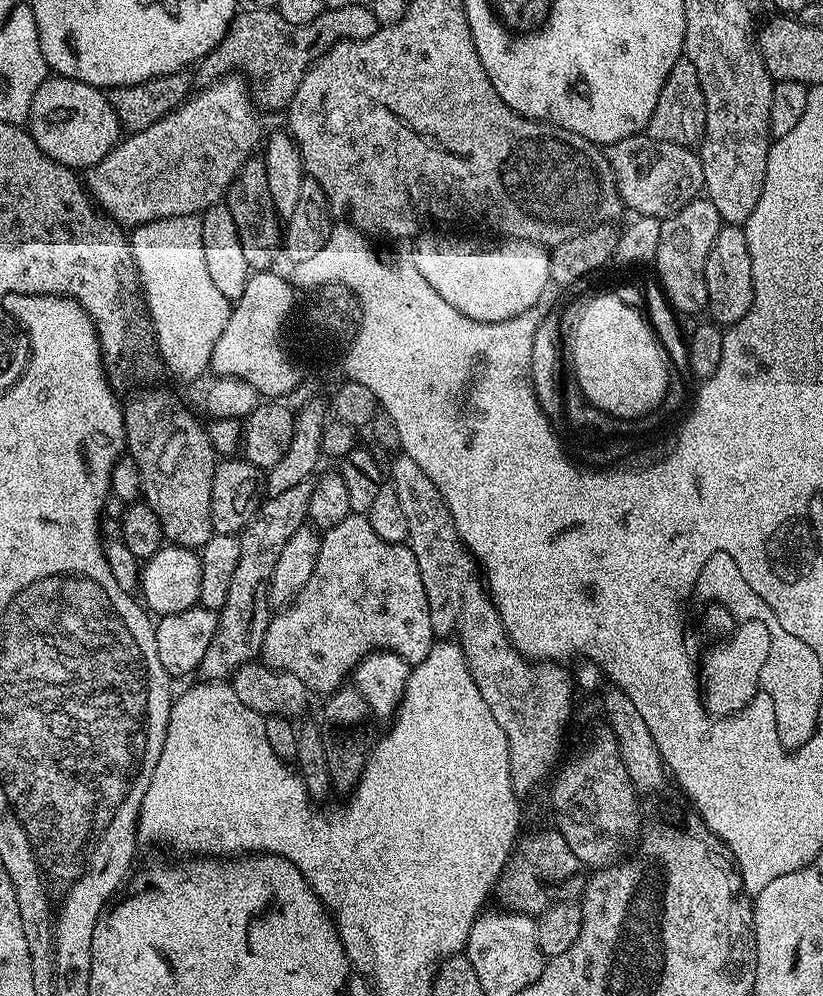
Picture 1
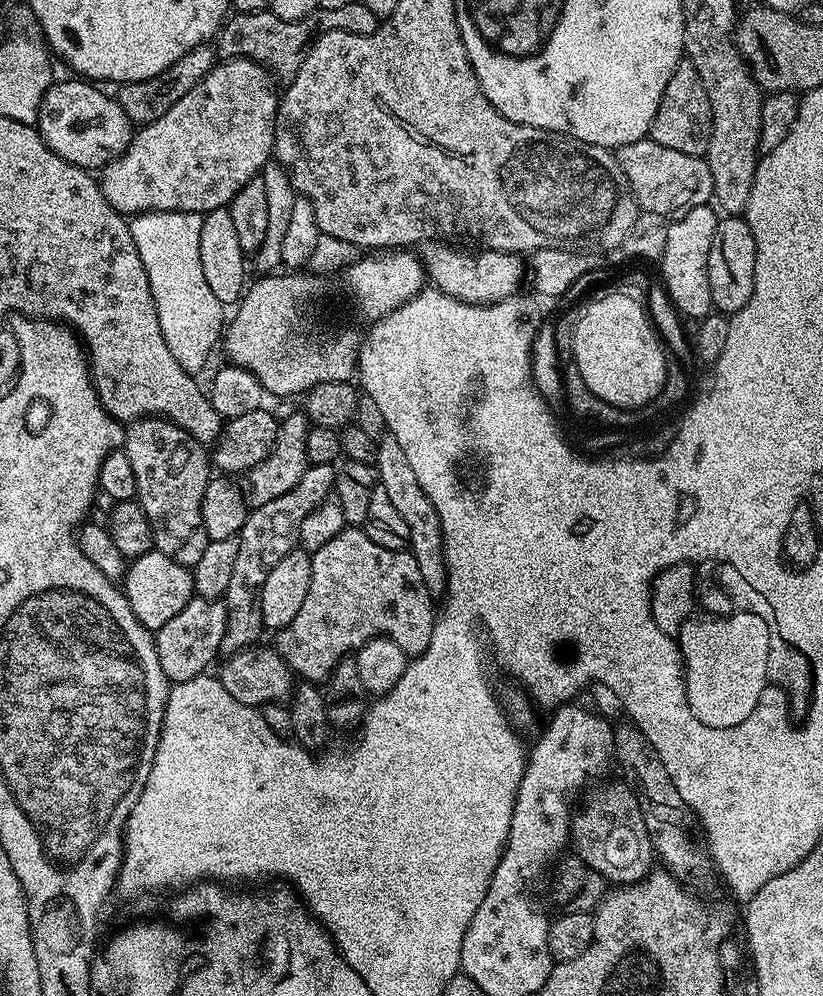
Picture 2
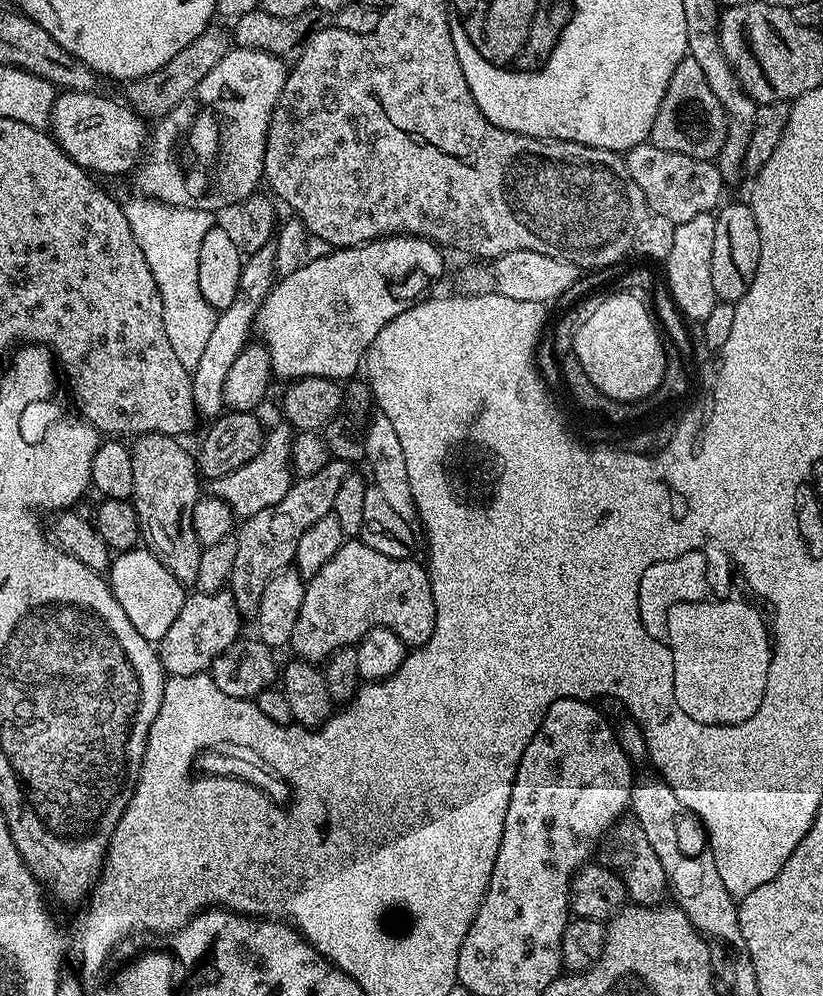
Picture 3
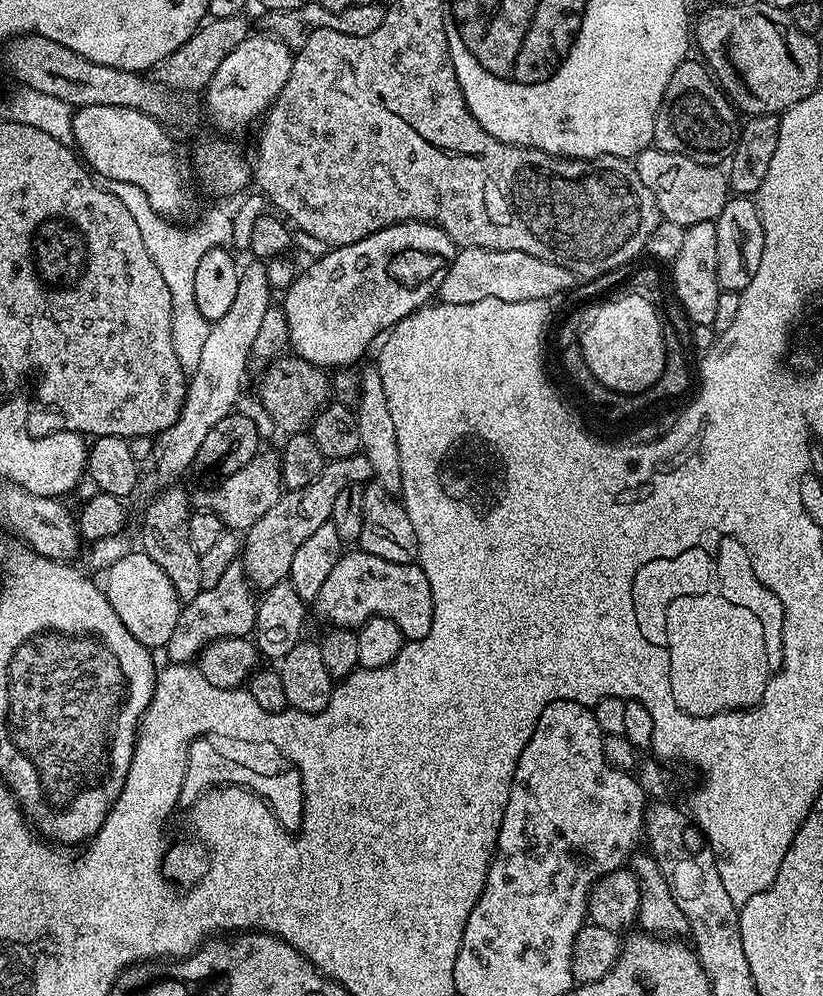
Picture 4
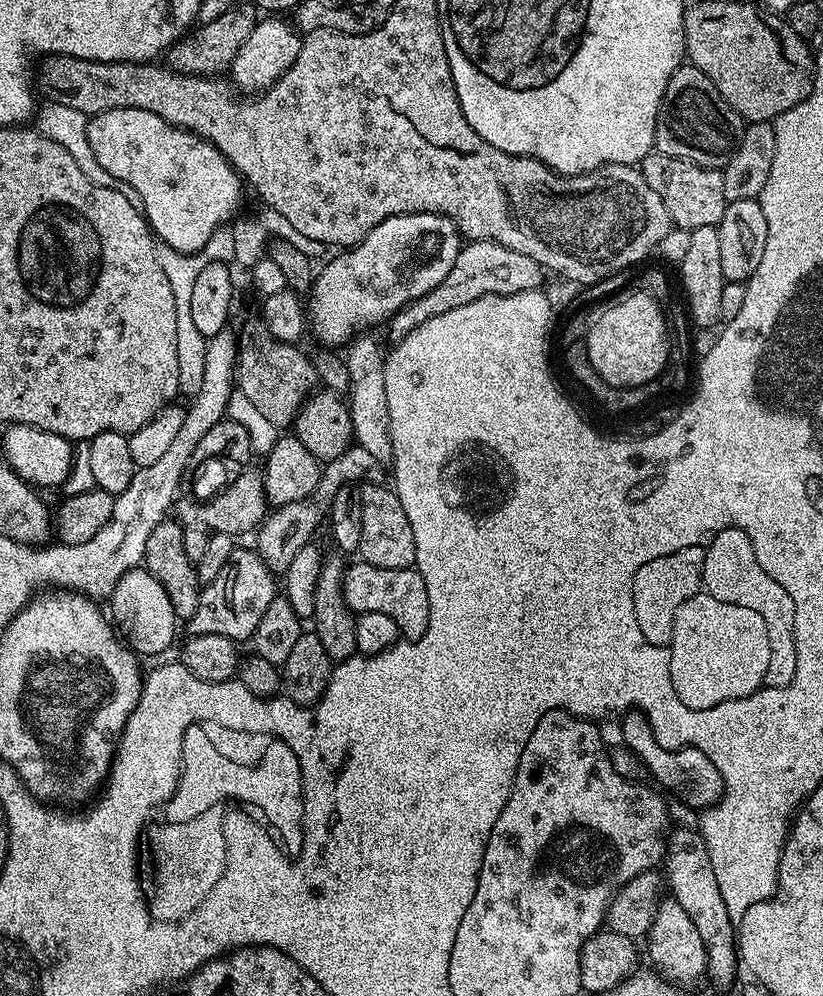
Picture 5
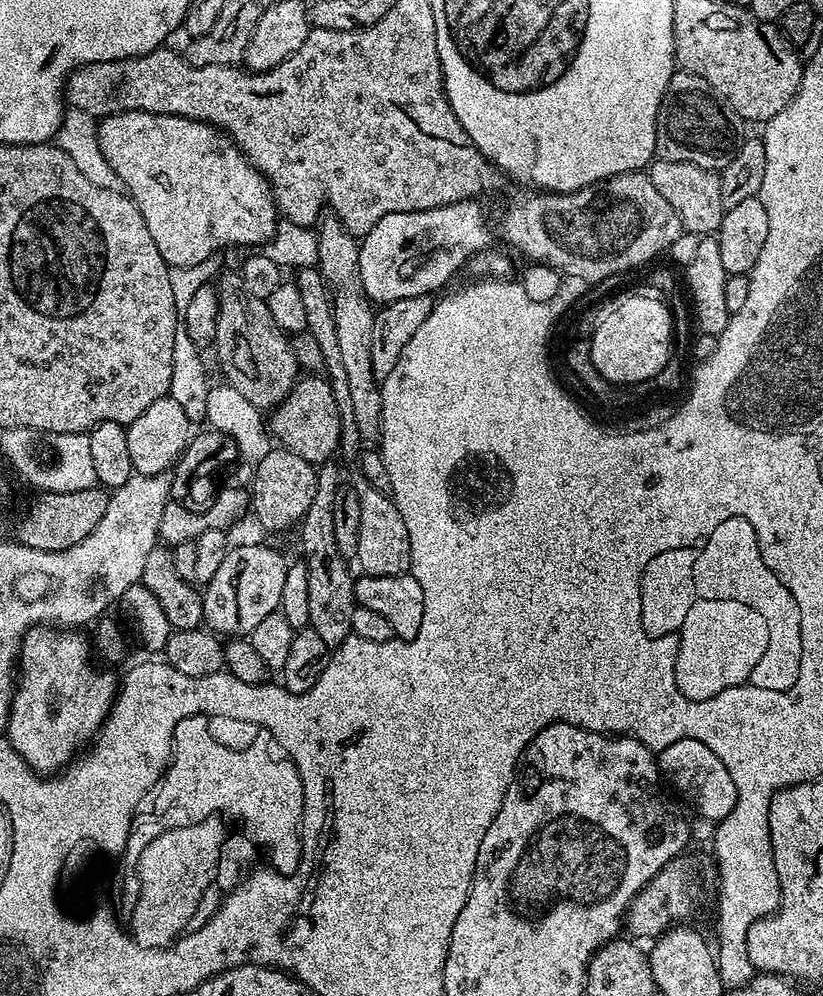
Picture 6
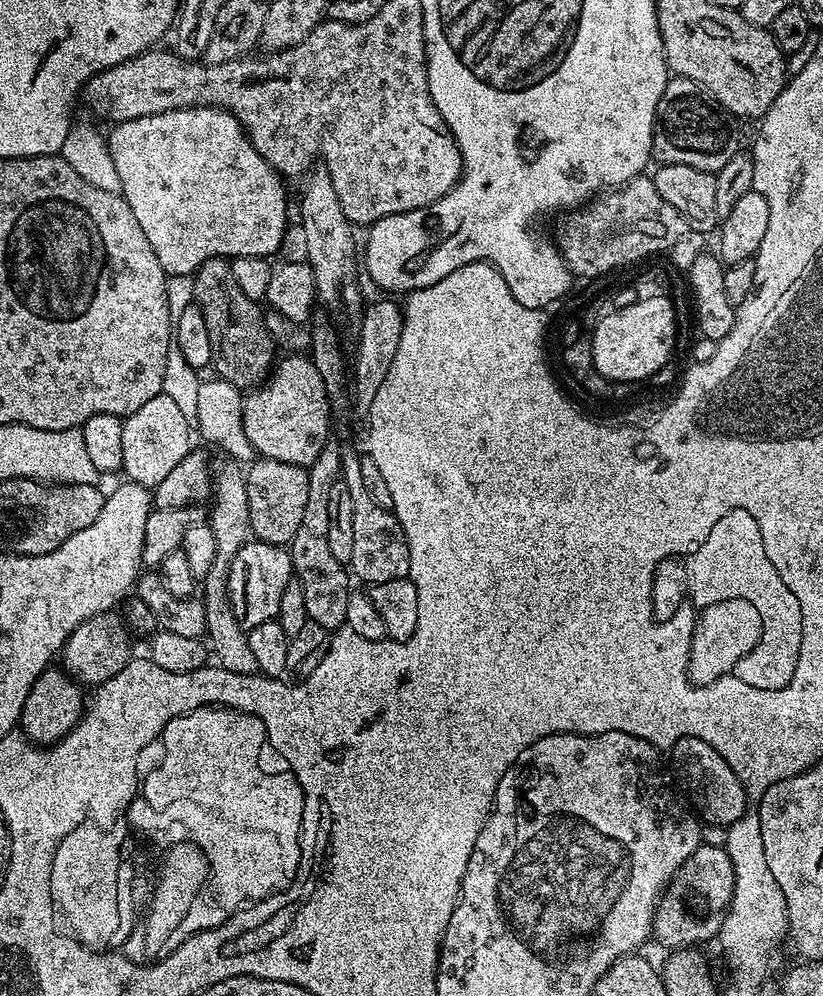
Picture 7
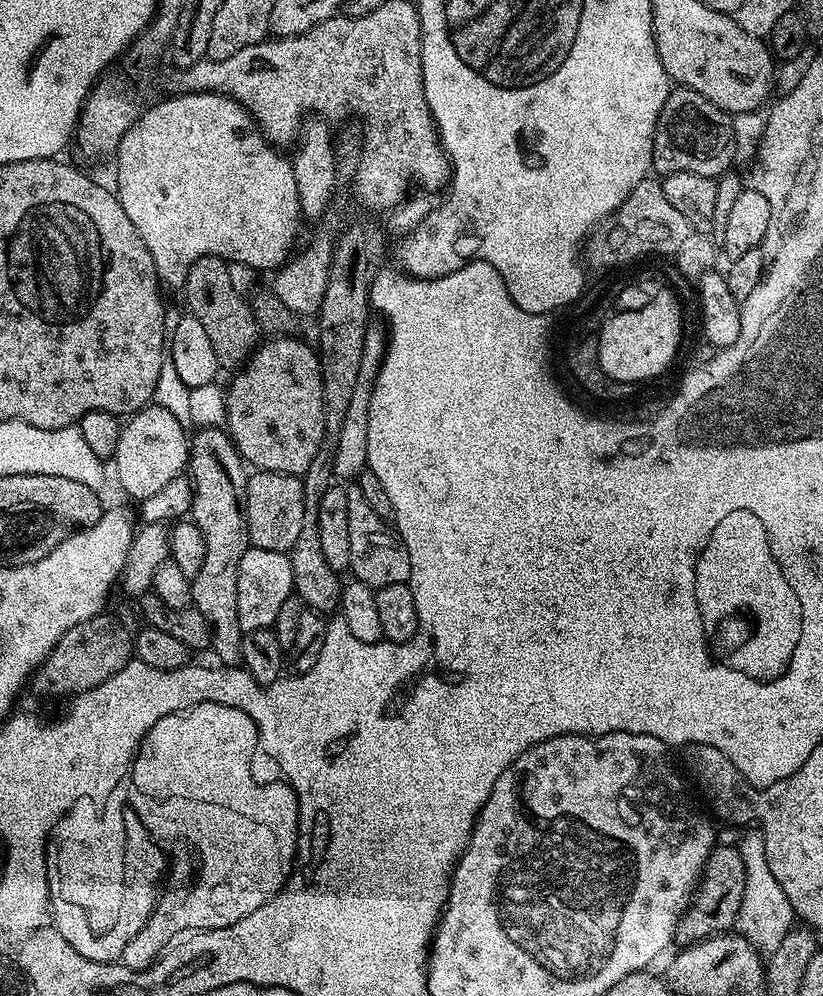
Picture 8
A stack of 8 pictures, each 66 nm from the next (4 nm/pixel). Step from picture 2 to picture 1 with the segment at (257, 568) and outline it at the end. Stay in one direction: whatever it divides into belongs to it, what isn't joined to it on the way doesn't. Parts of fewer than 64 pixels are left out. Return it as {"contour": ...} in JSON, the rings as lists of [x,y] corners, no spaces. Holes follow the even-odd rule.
{"contour":[[[306,479],[291,490],[268,496],[261,503],[255,518],[239,533],[238,567],[234,570],[234,579],[230,581],[226,602],[218,613],[218,630],[214,630],[214,642],[210,642],[207,647],[198,669],[205,681],[227,681],[243,664],[255,661],[261,655],[270,619],[268,585],[272,582],[274,562],[278,562],[278,554],[282,554],[290,534],[294,534],[294,530],[307,521],[313,487],[313,481]]]}

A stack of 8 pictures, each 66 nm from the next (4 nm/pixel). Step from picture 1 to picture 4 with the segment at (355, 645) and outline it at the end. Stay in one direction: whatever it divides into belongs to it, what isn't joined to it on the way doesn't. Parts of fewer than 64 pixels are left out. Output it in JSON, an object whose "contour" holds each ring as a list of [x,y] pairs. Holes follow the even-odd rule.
{"contour":[[[348,550],[341,555],[326,582],[322,582],[314,608],[322,619],[329,620],[329,625],[337,629],[359,629],[375,616],[390,618],[390,622],[402,630],[405,641],[426,638],[434,618],[430,582],[419,563],[386,562],[386,558],[378,558],[363,550]]]}

